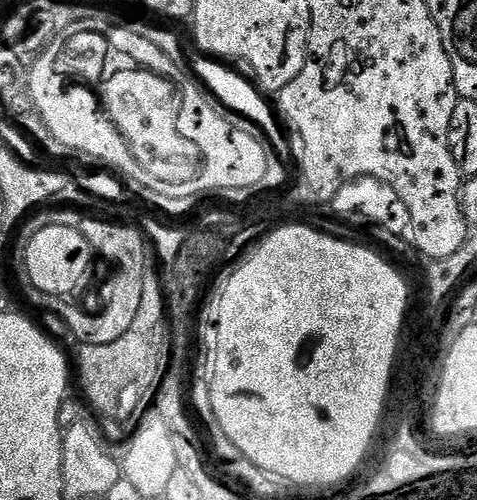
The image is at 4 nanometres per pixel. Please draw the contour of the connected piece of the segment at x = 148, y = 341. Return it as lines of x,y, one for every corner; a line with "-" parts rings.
150,267
146,270
140,312
137,313
136,319
132,322
132,327
128,327
128,331
124,331
124,339
128,341
128,347
130,347
130,359
126,361
122,357
122,363
120,363
120,339
116,339
116,344
118,344
118,357
116,359
114,359
112,343
104,343
103,345
83,343
78,349
78,381
82,384
82,393
86,396
87,403
94,408
95,415
93,414
93,416
100,422
103,434
111,442
113,442
112,440
118,441
121,437
123,439
129,438
134,430
143,424
146,414
151,412
153,405
150,404
153,403
154,396
159,396
162,393
162,384
166,378
166,372
170,369
172,334
166,307
166,294
157,268

